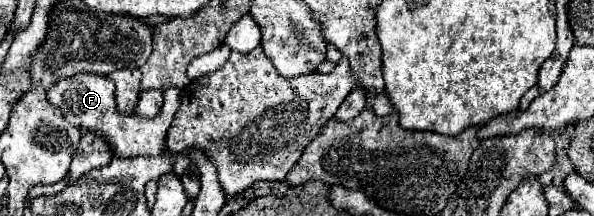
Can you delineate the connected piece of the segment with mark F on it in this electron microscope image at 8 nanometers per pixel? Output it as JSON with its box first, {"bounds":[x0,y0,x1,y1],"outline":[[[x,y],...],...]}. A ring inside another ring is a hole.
{"bounds":[48,73,180,157],"outline":[[[76,73],[74,77],[62,77],[58,79],[50,89],[48,89],[48,101],[56,107],[60,107],[64,119],[72,125],[78,125],[80,129],[88,129],[92,133],[96,133],[98,137],[106,139],[112,147],[116,157],[140,157],[140,155],[160,155],[166,147],[166,131],[170,129],[174,115],[180,105],[180,91],[177,88],[168,88],[163,92],[163,105],[158,113],[158,117],[154,119],[146,119],[146,117],[138,117],[138,115],[122,115],[116,109],[116,101],[114,101],[114,83],[108,77],[102,75],[94,75],[94,73]]]}

